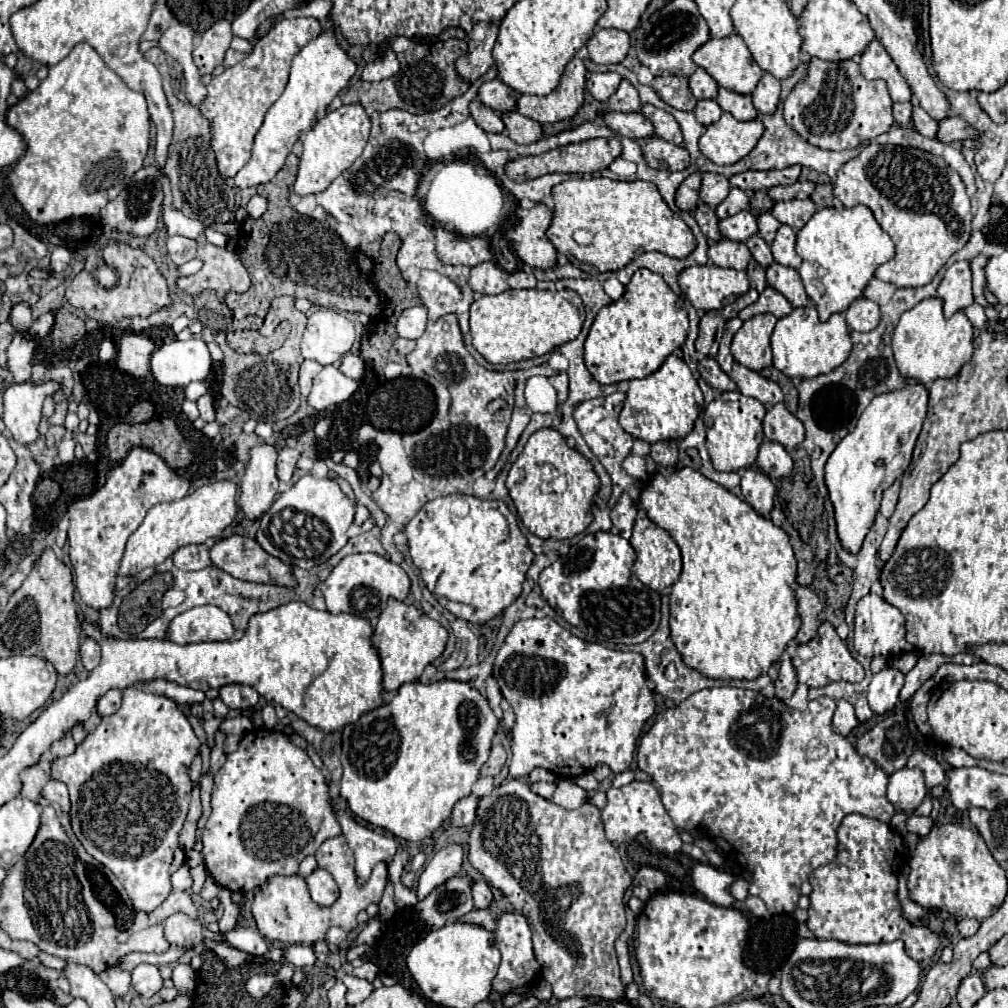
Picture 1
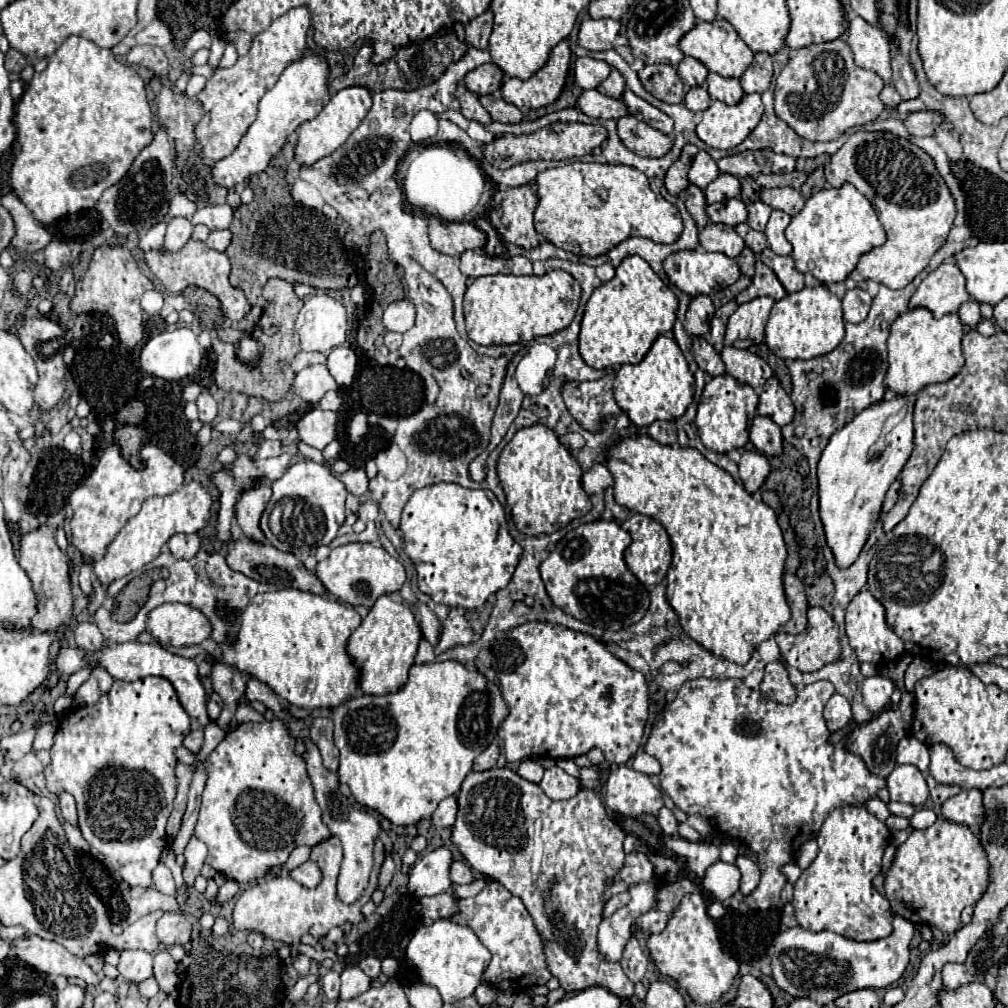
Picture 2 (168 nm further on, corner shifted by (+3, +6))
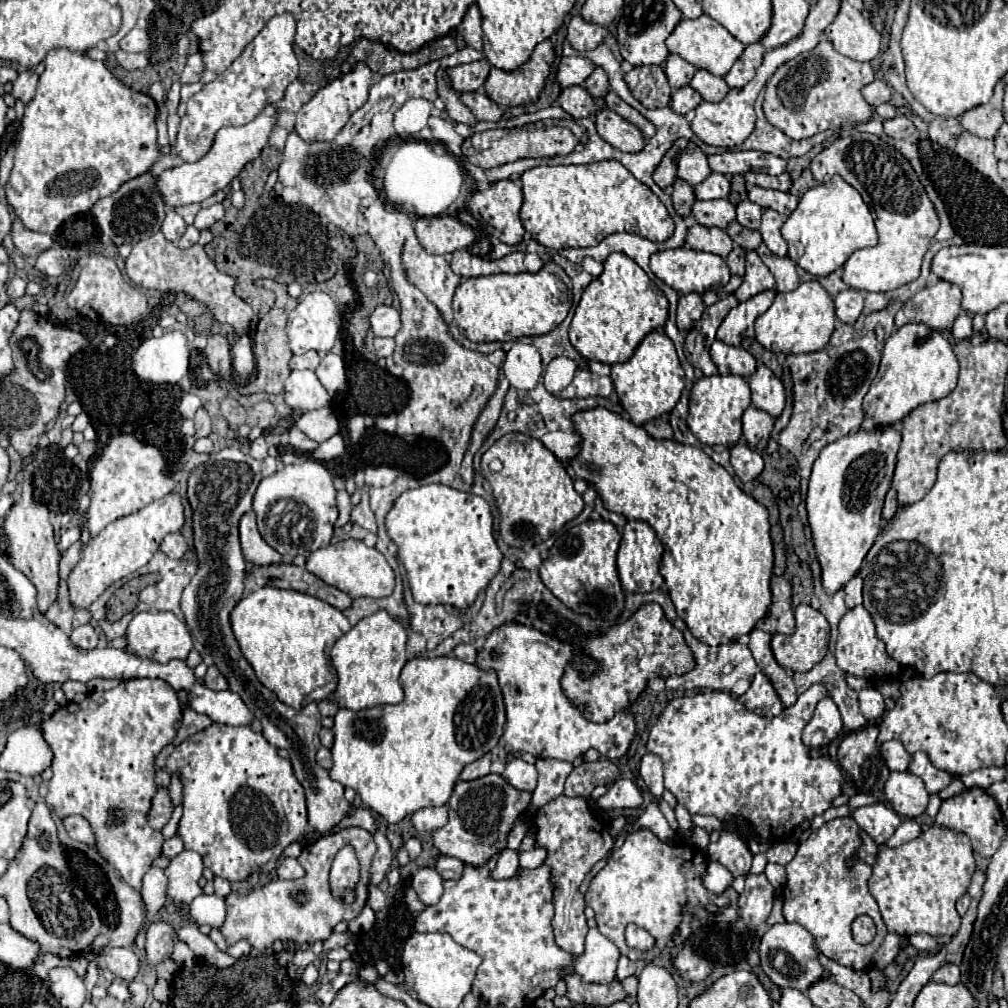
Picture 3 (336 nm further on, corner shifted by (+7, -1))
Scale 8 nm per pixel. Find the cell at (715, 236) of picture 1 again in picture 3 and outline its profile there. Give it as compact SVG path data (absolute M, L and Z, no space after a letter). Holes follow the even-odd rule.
M677 177L675 183L673 183L671 199L673 199L673 207L675 207L675 211L677 211L681 217L687 217L687 215L691 213L693 203L695 203L693 187L687 185L687 181L683 181L683 179Z

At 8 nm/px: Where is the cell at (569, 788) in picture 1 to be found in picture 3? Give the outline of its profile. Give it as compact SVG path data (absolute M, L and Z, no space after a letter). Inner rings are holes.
M537 759L535 767L539 773L539 781L535 791L531 793L531 809L539 809L557 795L561 795L563 783L573 771L573 765L569 761L559 759Z

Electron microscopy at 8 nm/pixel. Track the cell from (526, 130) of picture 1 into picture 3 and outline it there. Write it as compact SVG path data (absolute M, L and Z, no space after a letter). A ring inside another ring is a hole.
M469 91L469 93L461 93L459 99L463 101L463 105L467 105L471 109L471 113L479 119L479 121L499 121L503 117L501 107L491 101L485 93L477 93L477 91Z

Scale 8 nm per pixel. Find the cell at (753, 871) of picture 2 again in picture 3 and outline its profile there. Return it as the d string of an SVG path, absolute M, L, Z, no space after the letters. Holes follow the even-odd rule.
M721 829L719 841L709 843L707 847L707 859L723 863L733 873L733 877L739 877L749 873L753 855L735 829Z

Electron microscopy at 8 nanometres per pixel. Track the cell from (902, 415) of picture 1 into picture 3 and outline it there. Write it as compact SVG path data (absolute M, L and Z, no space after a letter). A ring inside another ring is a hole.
M893 427L849 433L827 445L815 459L809 477L807 515L821 565L821 583L827 595L843 589L845 583L859 573L865 555L881 531L883 499L891 487L899 443L901 433Z

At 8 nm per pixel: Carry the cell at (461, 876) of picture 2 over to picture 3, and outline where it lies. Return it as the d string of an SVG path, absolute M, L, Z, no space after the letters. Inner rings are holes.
M437 855L435 857L435 871L443 877L443 879L459 879L463 873L463 863L455 857L447 857L447 855Z

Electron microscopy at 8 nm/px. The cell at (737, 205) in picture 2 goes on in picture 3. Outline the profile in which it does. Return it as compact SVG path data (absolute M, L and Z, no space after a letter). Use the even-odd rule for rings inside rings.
M727 199L695 201L691 213L697 219L697 223L701 223L705 227L725 229L731 221L735 221L735 207Z

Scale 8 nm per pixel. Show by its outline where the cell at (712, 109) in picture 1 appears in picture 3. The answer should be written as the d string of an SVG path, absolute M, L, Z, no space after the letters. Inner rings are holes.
M687 85L687 87L679 87L679 89L673 91L669 107L671 107L675 113L685 115L685 113L689 113L691 109L695 109L699 103L701 103L699 93Z

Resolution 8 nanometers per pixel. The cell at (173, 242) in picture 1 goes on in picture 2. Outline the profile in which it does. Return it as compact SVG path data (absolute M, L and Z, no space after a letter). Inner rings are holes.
M173 218L169 220L167 234L165 234L165 248L169 252L179 252L189 240L191 240L193 224L185 218Z

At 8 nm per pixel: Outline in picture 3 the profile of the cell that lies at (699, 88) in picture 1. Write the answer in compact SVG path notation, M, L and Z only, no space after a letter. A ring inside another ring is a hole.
M667 55L667 61L665 61L665 75L669 79L669 85L673 89L679 89L679 87L685 87L689 85L693 73L697 69L693 65L689 65L687 61L683 61L679 55Z

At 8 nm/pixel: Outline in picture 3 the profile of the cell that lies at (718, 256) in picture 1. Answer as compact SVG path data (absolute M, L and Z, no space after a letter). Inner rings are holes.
M699 223L689 227L687 243L695 251L715 253L715 255L719 255L723 259L733 249L733 241L731 241L731 237L723 229L719 229L719 227L703 227Z

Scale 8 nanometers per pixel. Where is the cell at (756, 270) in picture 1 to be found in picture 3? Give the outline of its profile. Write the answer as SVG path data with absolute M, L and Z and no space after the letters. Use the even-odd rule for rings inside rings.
M735 245L733 251L727 255L727 265L729 265L733 275L743 277L743 273L745 273L745 251L739 245Z

